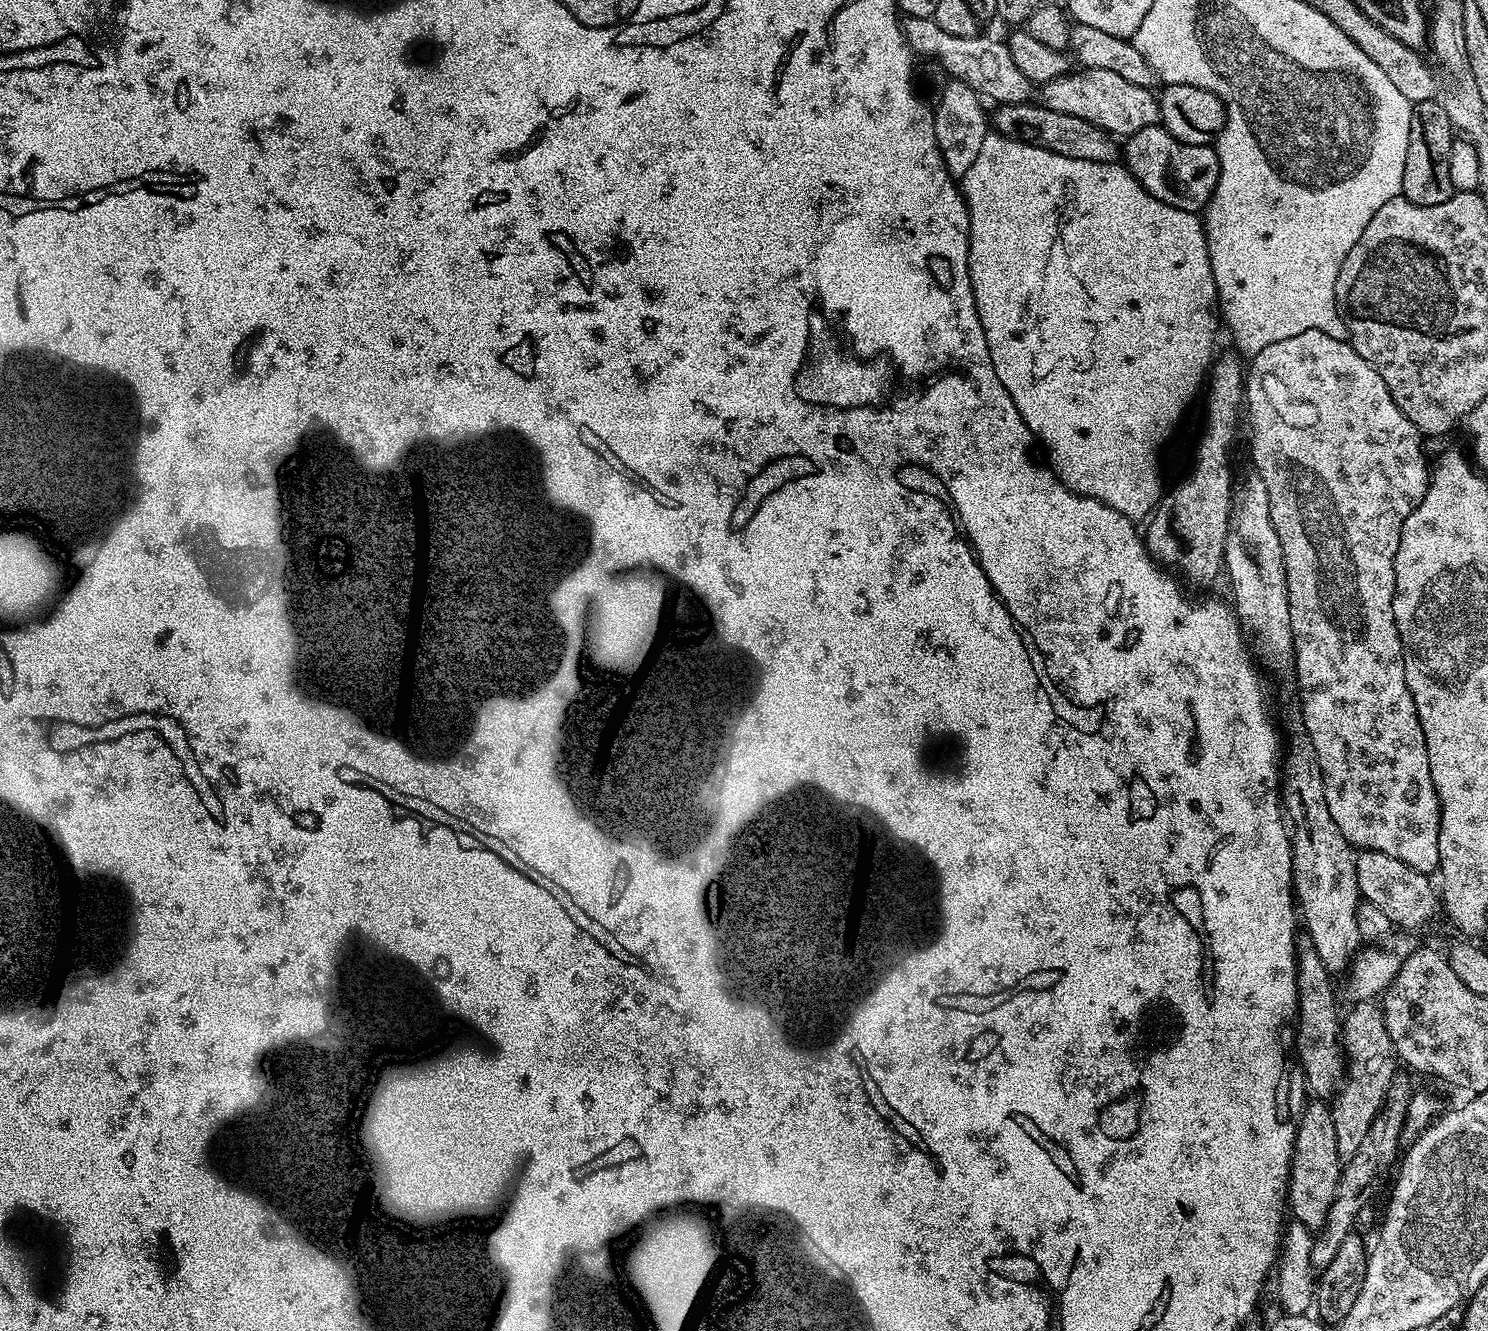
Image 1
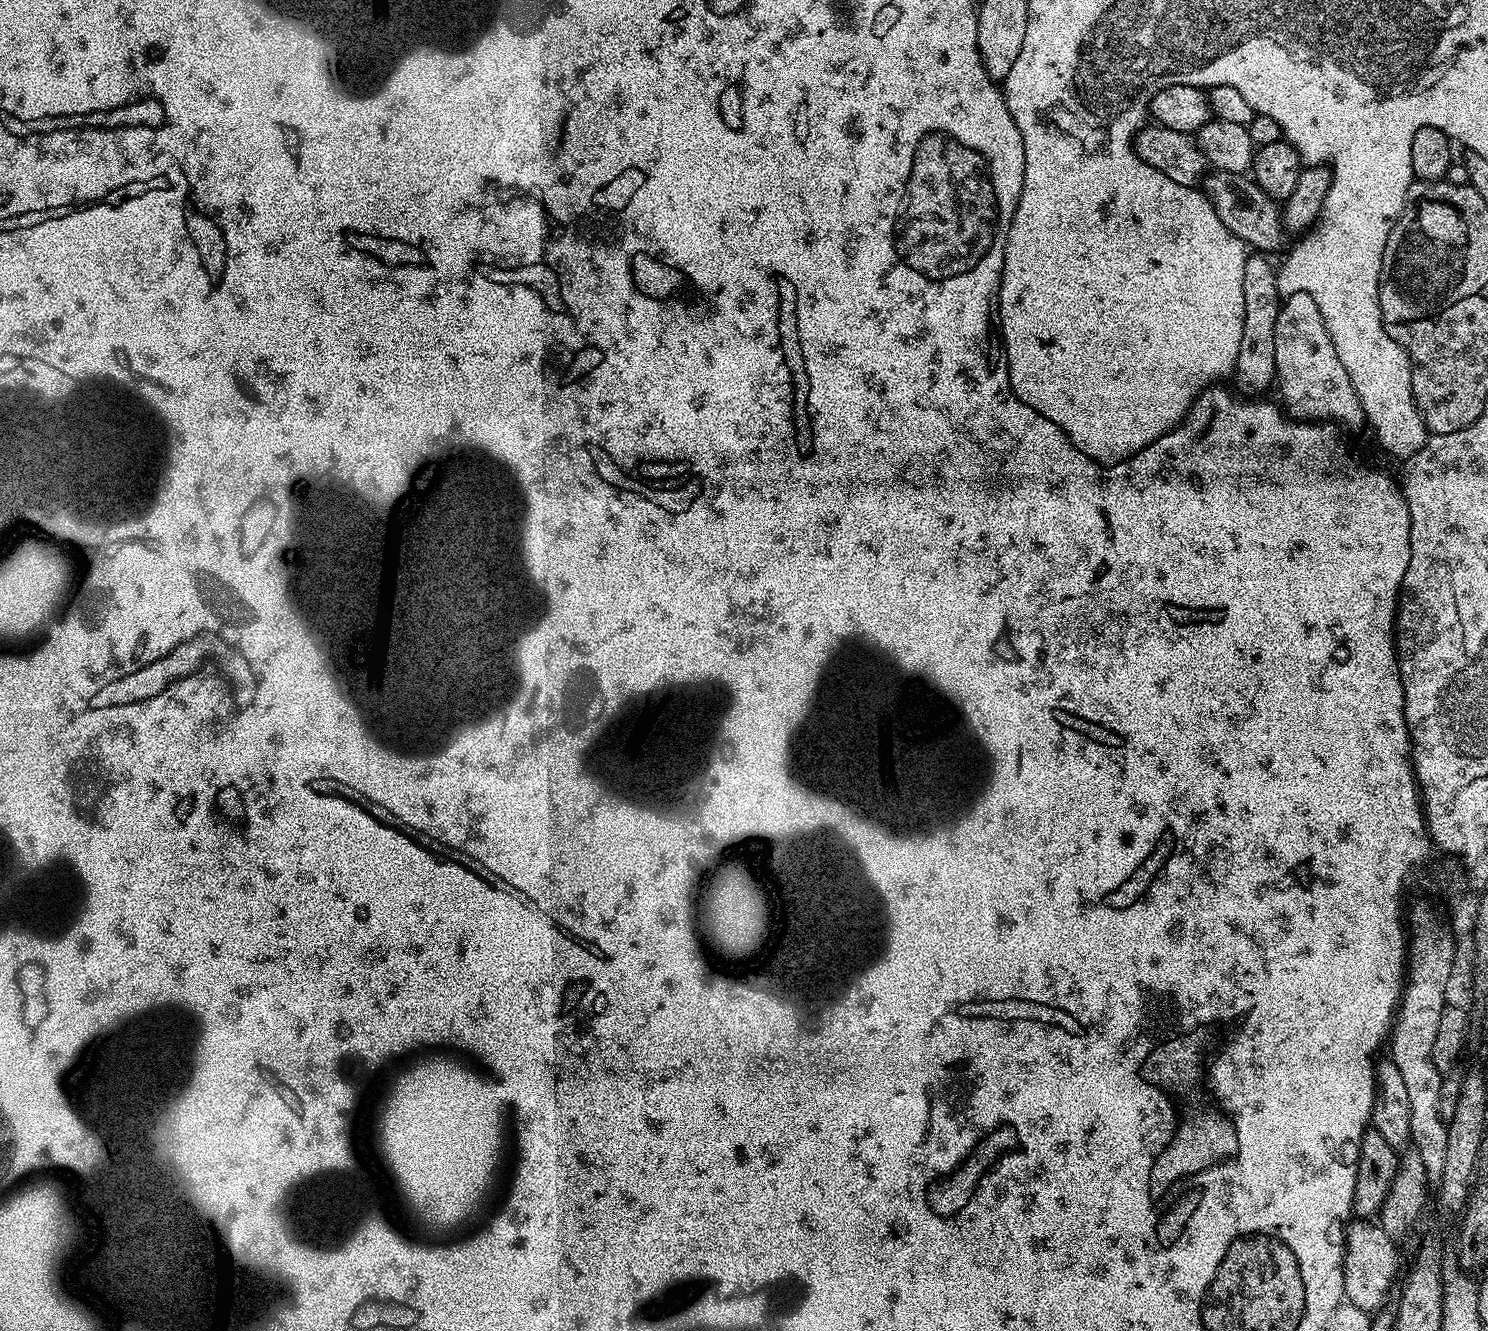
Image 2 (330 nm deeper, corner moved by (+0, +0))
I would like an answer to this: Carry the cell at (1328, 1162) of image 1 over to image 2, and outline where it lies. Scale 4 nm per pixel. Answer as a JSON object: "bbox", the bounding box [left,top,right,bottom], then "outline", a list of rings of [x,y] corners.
{"bbox":[1343,1218,1398,1314],"outline":[[[1356,1218],[1347,1225],[1343,1272],[1344,1297],[1347,1303],[1369,1314],[1377,1313],[1398,1274],[1398,1250],[1395,1239],[1379,1223]]]}

